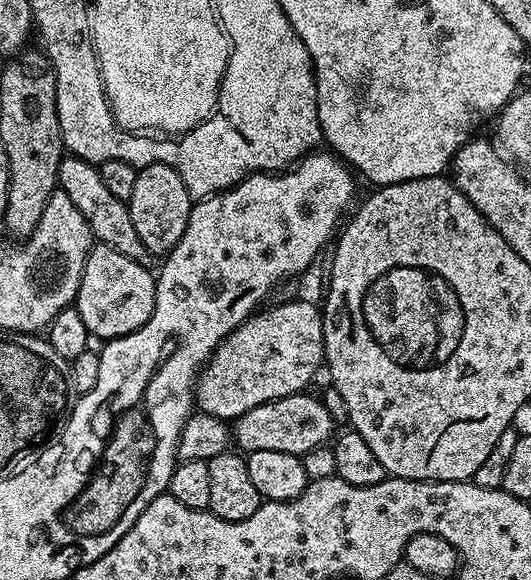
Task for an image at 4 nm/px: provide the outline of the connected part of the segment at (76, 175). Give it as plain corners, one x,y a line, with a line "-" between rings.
65,156
59,165
58,189
63,190
65,196
73,200
77,212
85,216
85,224
89,224
92,239
129,256
129,260
139,262
142,266
152,265
153,255
145,248
145,244
141,244
141,236
137,236
137,228
133,228
128,203
117,200
117,196
109,192
108,186
101,181
99,167
96,163
86,162
74,156

